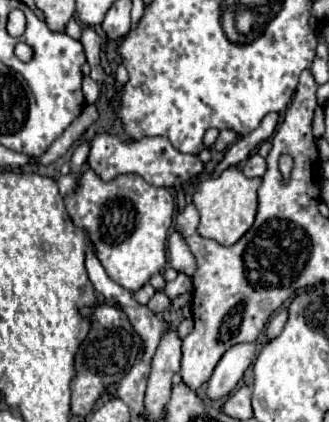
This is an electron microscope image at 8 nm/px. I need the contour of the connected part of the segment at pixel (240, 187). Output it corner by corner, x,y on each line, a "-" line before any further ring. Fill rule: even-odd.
229,167
221,173
217,179
205,179
195,187
193,195
193,205
197,207
201,215
199,223
199,233
207,239
213,239
221,245
233,245
237,243
253,225
255,215
257,215
257,189
261,185
261,179
249,179
243,177
239,167

